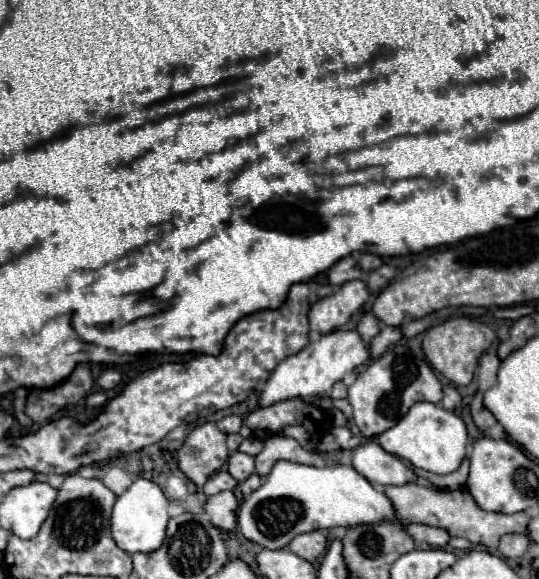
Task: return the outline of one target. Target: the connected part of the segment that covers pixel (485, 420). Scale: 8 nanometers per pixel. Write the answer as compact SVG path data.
M476 392L474 394L474 400L470 404L470 412L472 412L472 420L474 424L480 428L480 430L486 430L490 426L496 424L496 418L492 416L492 412L488 412L482 404L482 392Z

